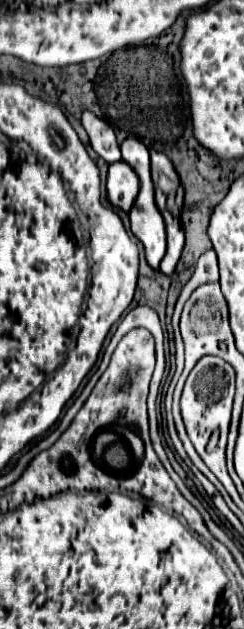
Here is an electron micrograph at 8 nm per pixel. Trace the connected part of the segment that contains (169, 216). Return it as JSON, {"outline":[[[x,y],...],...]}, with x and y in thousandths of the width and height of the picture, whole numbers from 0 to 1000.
{"outline":[[[619,238],[619,283],[635,299],[635,324],[684,359],[684,404],[660,417],[660,432],[701,439],[734,417],[758,375],[742,362],[742,331],[750,331],[750,299],[701,254]]]}

